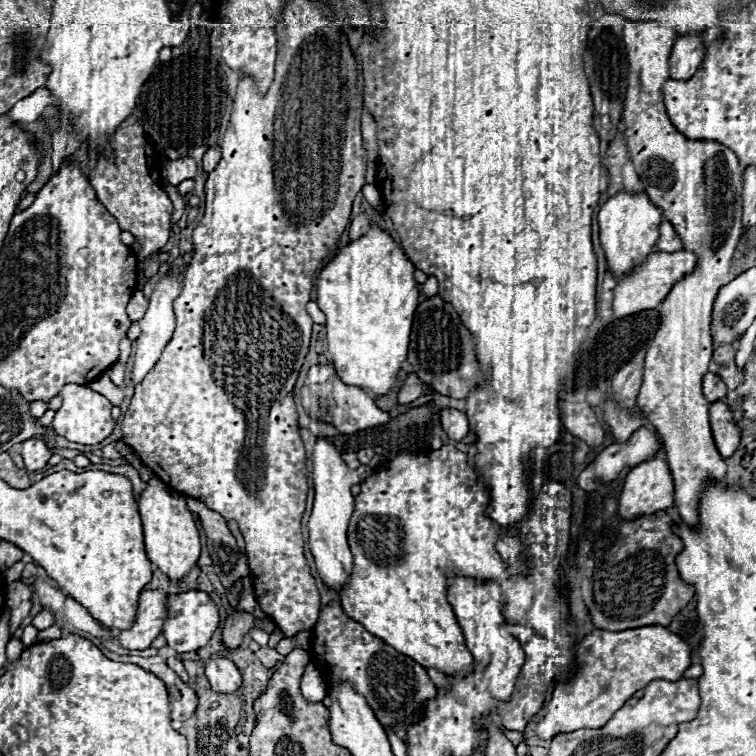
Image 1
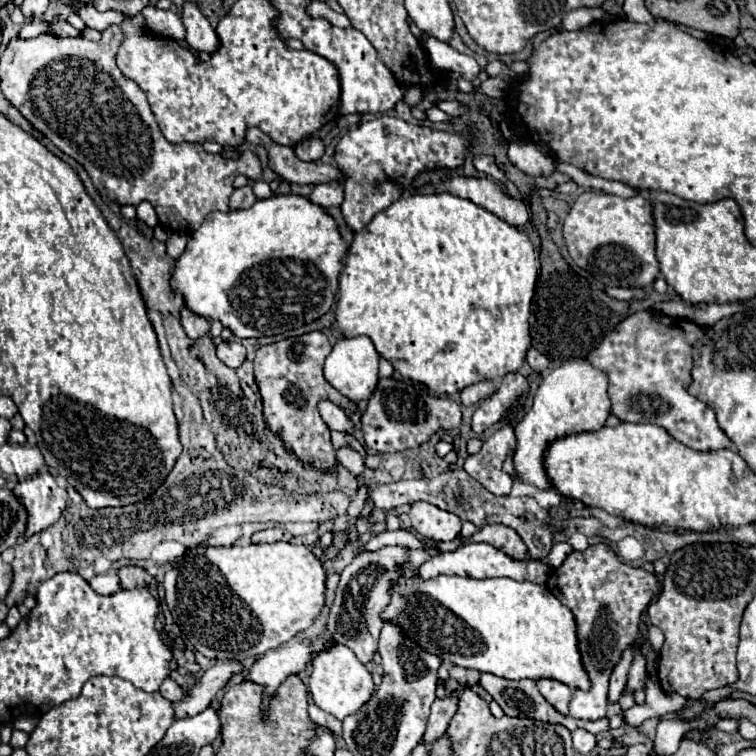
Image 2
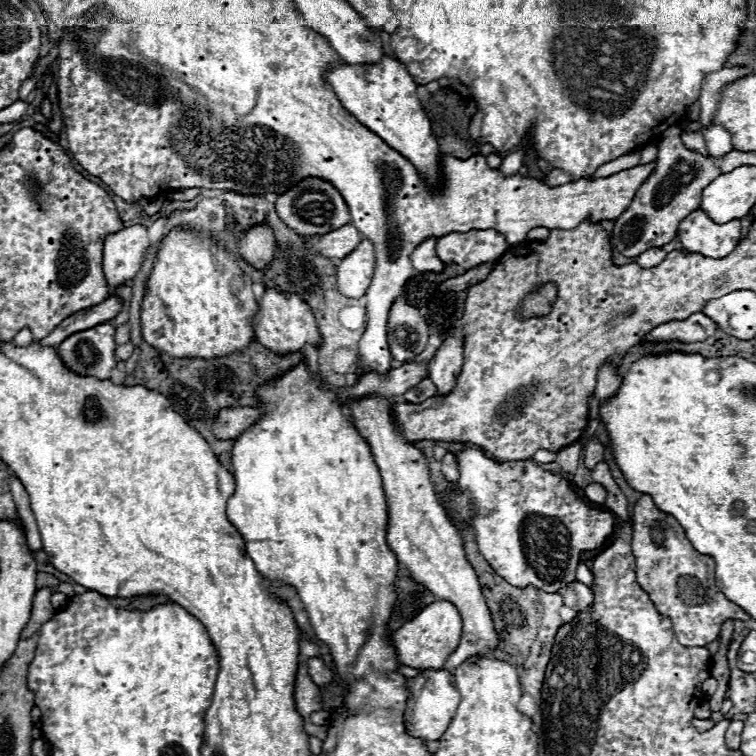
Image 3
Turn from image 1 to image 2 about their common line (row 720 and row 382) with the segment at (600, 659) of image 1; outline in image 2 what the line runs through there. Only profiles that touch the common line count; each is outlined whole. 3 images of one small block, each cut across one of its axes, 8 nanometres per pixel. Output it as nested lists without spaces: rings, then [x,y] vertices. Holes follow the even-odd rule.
[[[574,360],[562,364],[556,370],[550,370],[542,376],[542,382],[536,388],[532,410],[520,418],[516,424],[516,450],[512,456],[516,478],[524,484],[536,486],[538,490],[550,490],[550,478],[546,476],[544,456],[548,446],[564,436],[580,434],[580,432],[596,432],[604,426],[610,416],[608,402],[608,378],[604,372],[592,368],[588,360]]]

